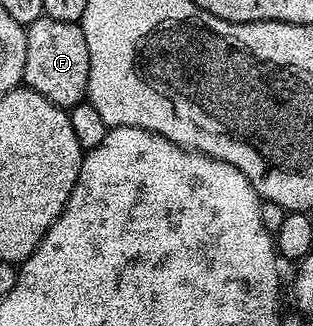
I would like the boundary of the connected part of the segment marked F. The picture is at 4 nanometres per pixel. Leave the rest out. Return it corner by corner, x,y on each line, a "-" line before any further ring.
42,17
26,27
25,72
22,85
36,90
53,104
70,108
84,101
89,84
89,44
85,44
85,32
77,22
62,22

